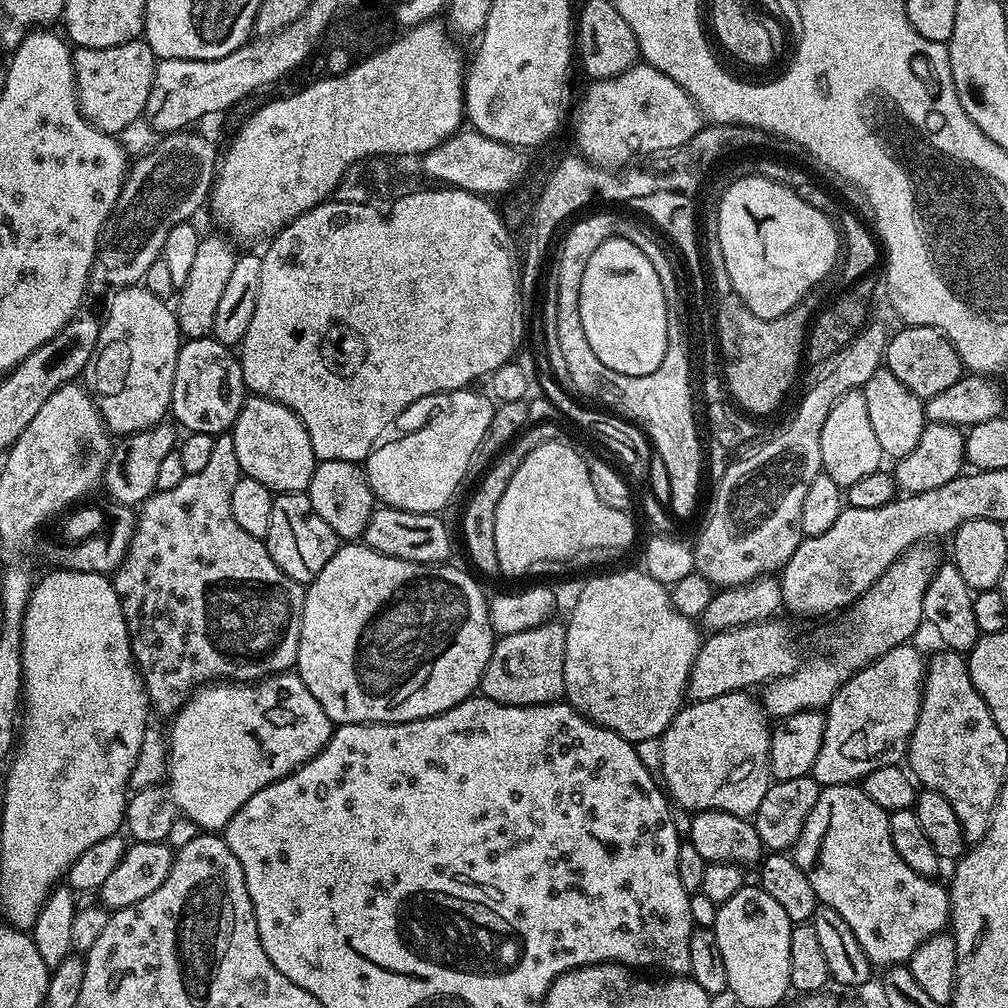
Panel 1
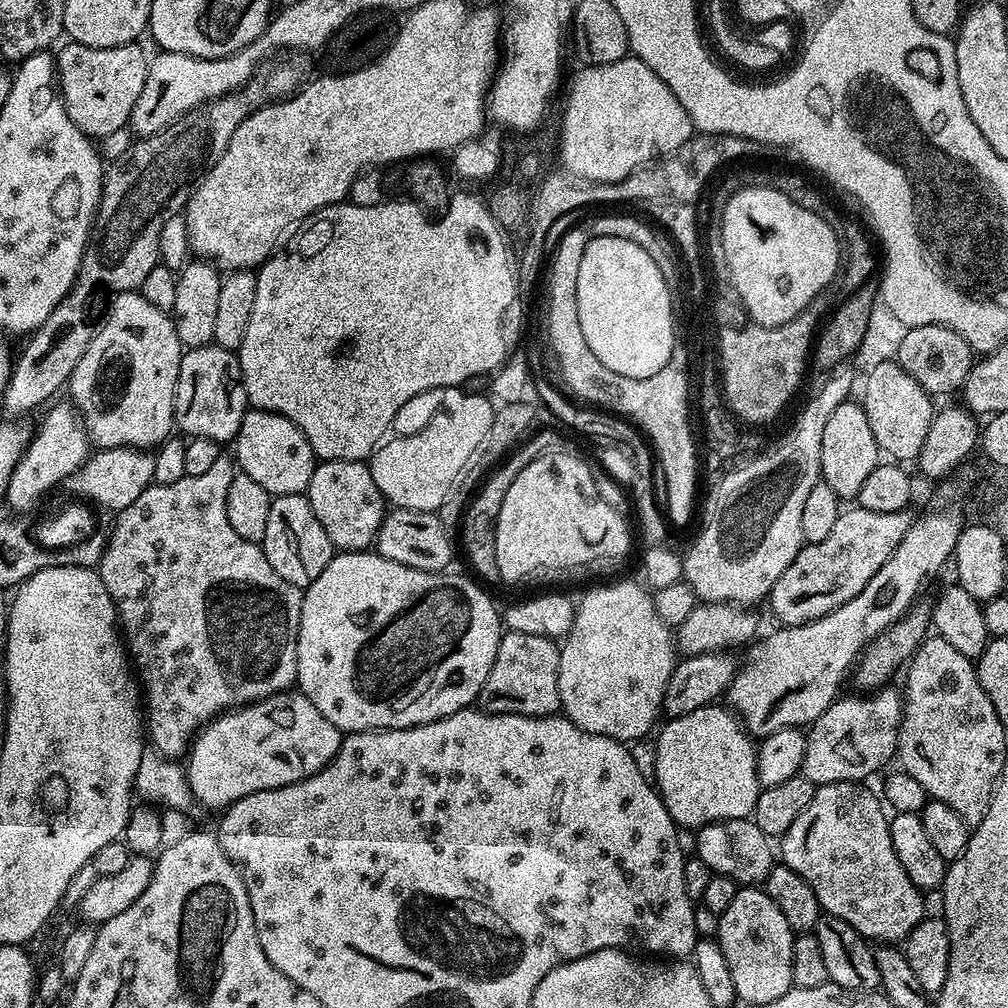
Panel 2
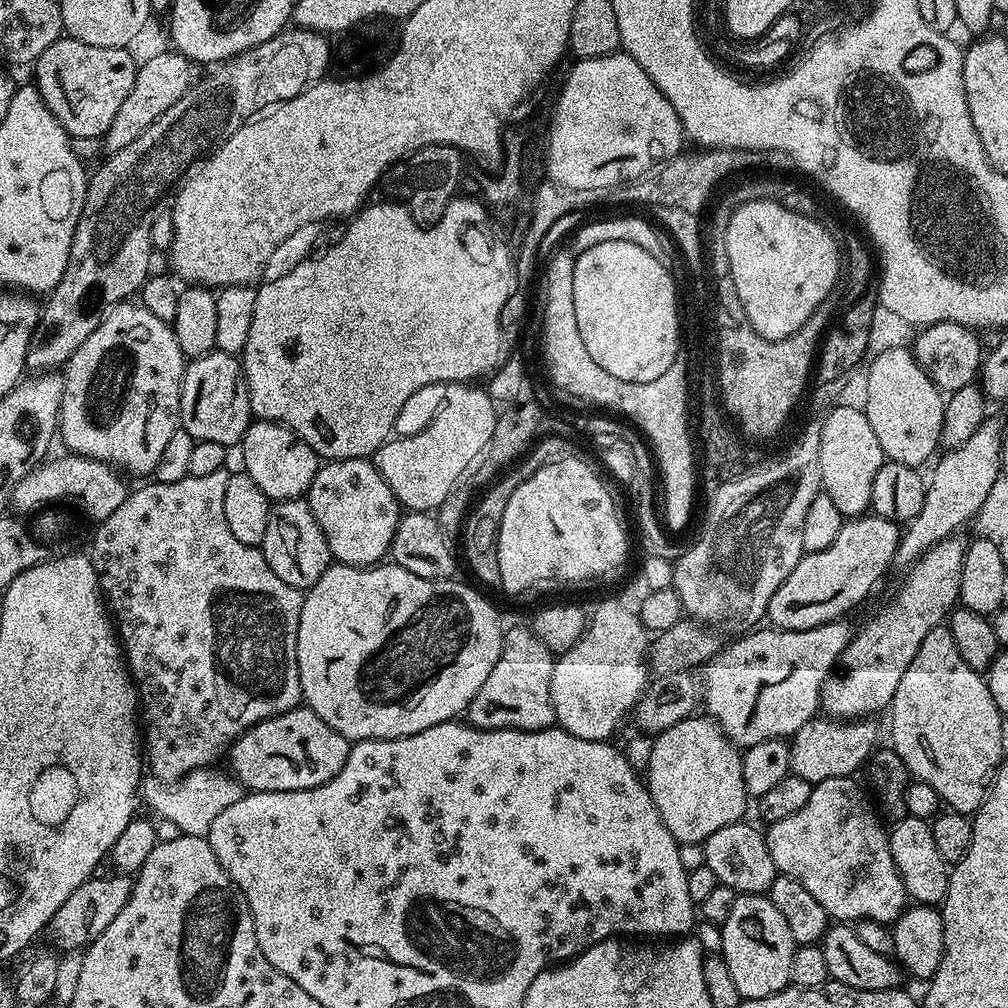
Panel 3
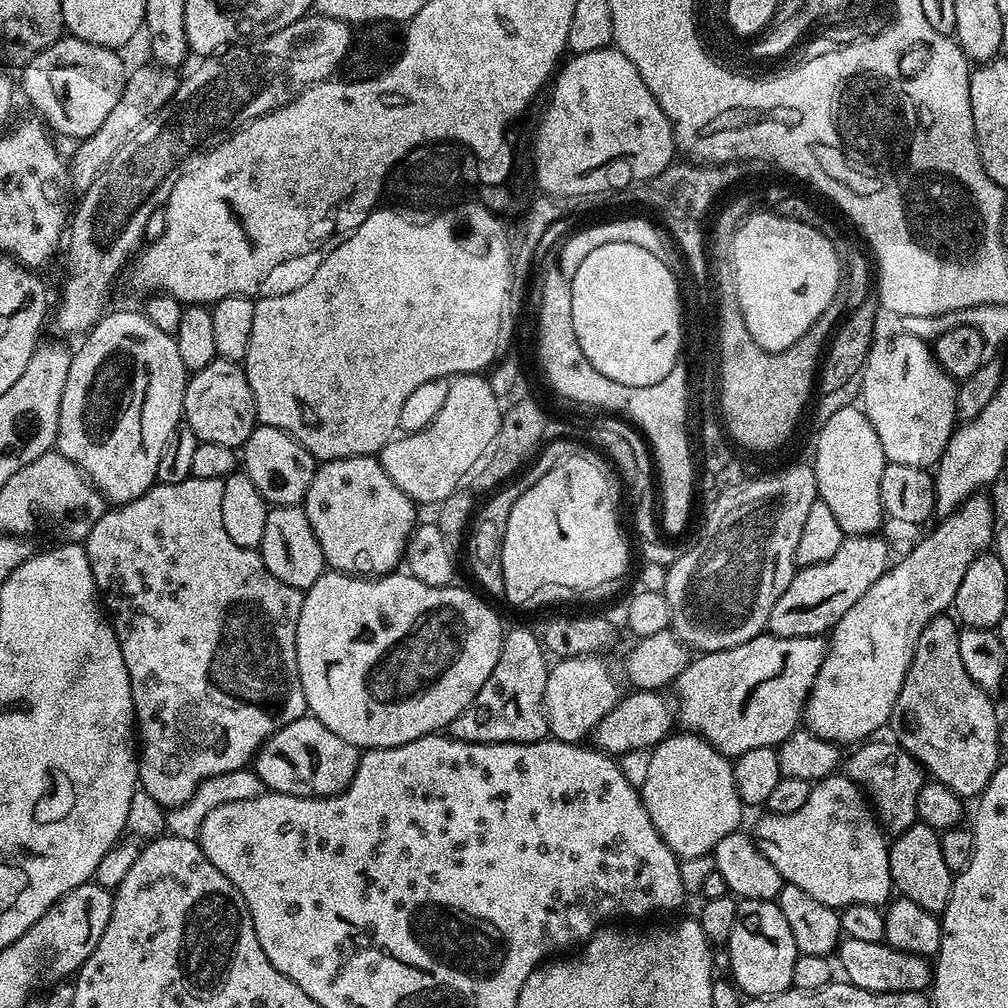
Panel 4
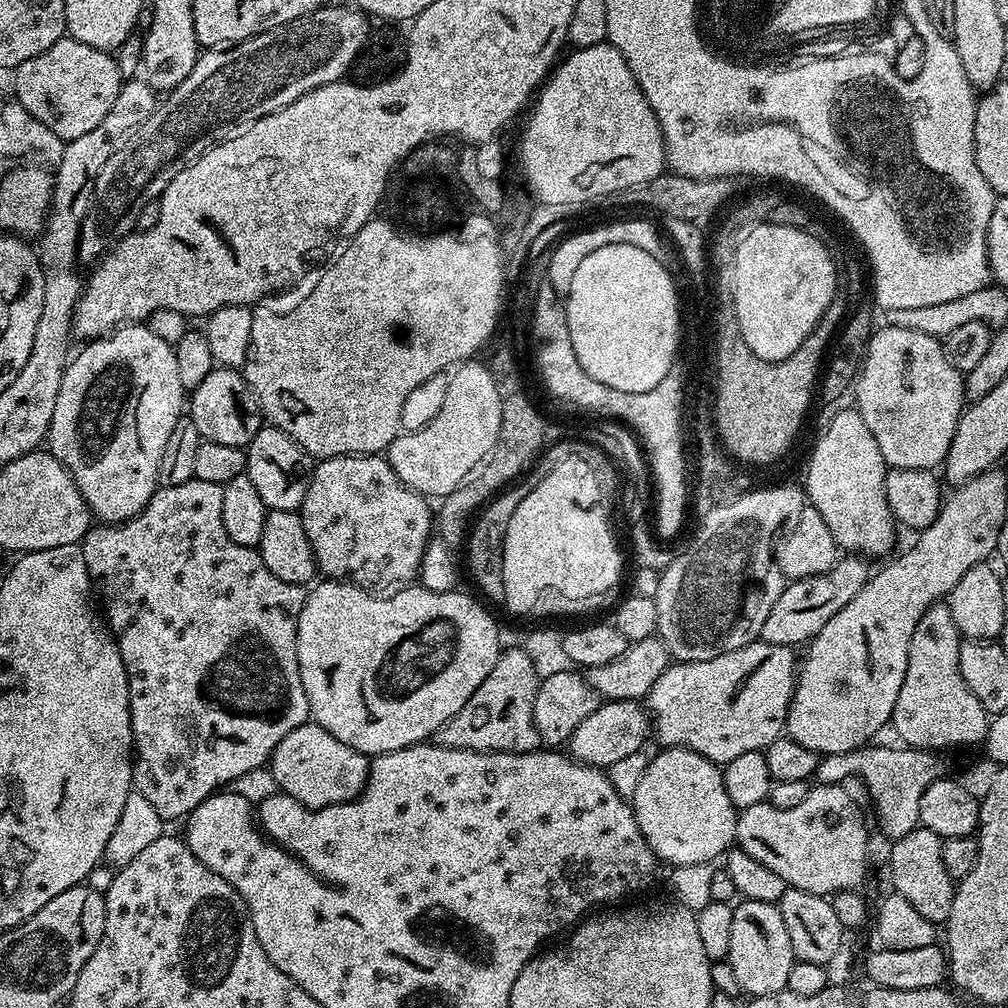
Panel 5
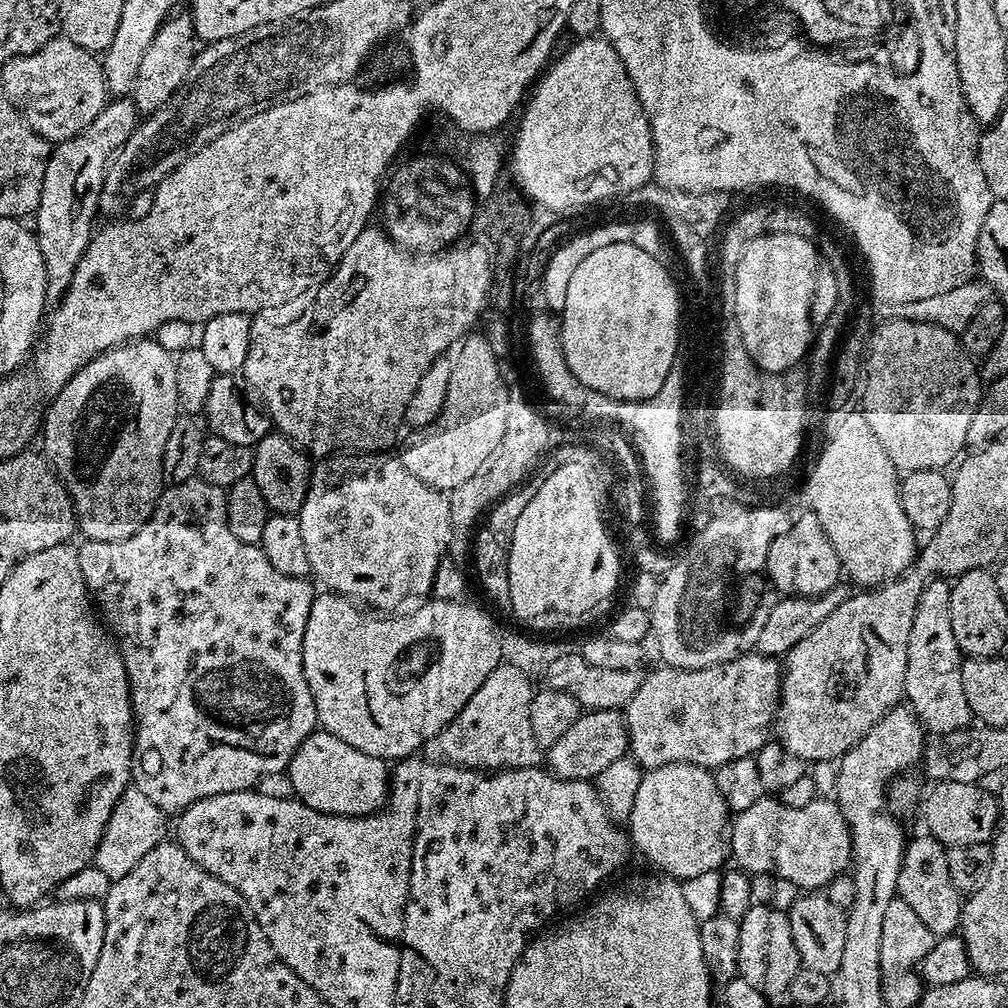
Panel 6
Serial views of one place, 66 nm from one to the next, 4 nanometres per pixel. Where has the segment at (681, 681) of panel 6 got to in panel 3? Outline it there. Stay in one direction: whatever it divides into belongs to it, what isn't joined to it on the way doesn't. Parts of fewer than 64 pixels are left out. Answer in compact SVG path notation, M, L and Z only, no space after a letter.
M843 619L831 620L828 624L814 626L810 630L782 630L760 626L733 639L736 641L729 648L728 645L721 647L720 651L703 665L703 711L714 718L725 736L741 749L767 740L791 738L821 711L820 691L837 667L840 655L854 635L853 629L848 629L844 623Z

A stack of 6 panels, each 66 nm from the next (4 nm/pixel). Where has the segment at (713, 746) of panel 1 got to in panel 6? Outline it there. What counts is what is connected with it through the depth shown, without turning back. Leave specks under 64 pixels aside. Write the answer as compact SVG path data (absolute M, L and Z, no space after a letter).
M674 762L649 768L632 792L632 809L626 814L630 844L653 864L657 873L686 881L698 874L717 871L726 860L730 813L718 794L715 775L702 766Z

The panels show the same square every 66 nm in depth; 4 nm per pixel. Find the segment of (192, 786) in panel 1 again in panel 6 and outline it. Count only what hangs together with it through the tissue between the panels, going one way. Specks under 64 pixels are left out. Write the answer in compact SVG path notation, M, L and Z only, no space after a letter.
M323 730L312 732L304 739L294 756L290 758L286 771L292 783L293 797L322 814L370 816L373 812L380 811L384 806L384 801L388 799L389 765L374 754L362 754L362 750L354 750L350 742L342 742L342 738Z

